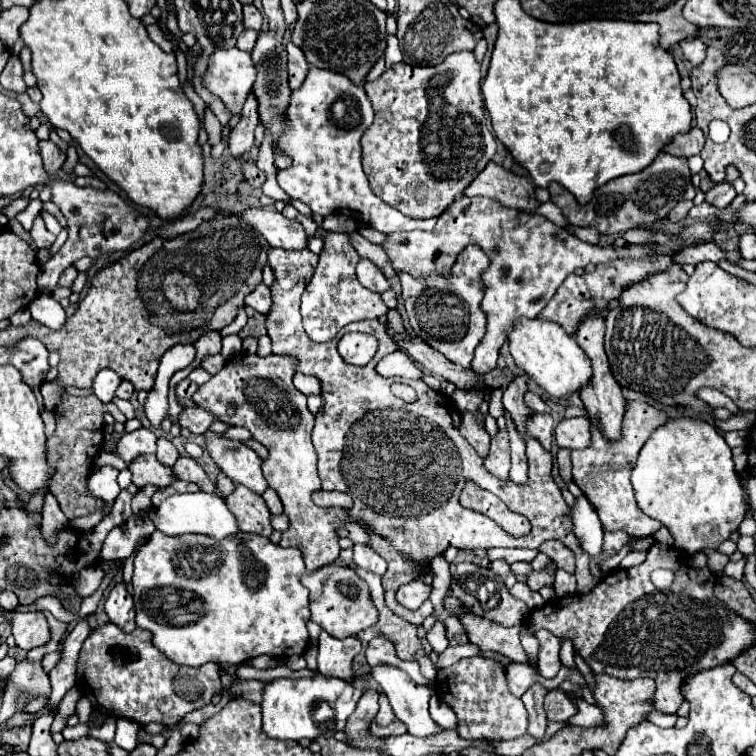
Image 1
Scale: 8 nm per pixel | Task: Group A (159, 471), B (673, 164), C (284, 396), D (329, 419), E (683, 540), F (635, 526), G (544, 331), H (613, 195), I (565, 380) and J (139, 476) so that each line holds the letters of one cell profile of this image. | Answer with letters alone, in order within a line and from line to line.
A J
B H
C
D
E
F
G I

